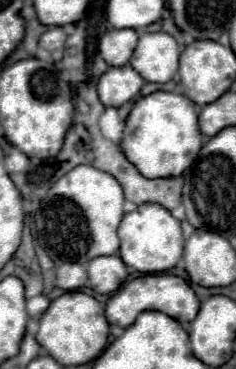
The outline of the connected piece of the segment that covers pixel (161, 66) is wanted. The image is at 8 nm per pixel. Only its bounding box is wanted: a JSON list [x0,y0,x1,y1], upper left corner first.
[130,31,180,83]

